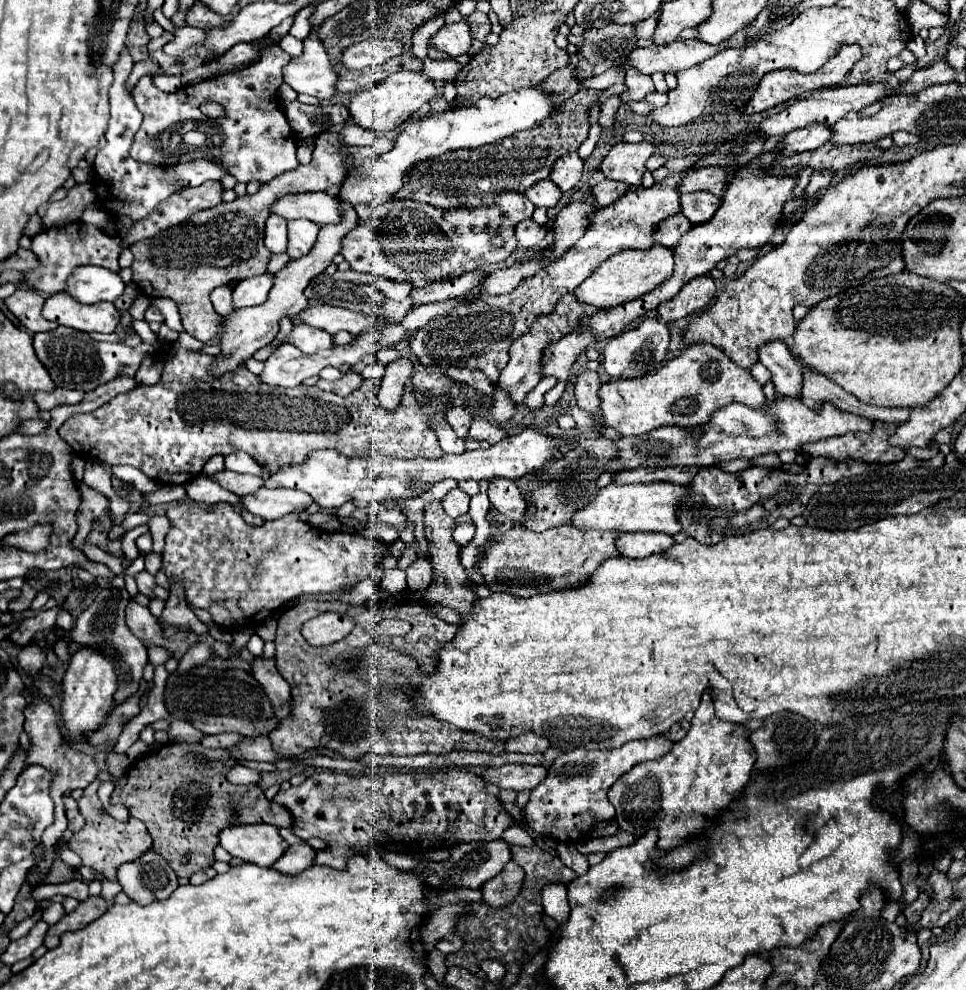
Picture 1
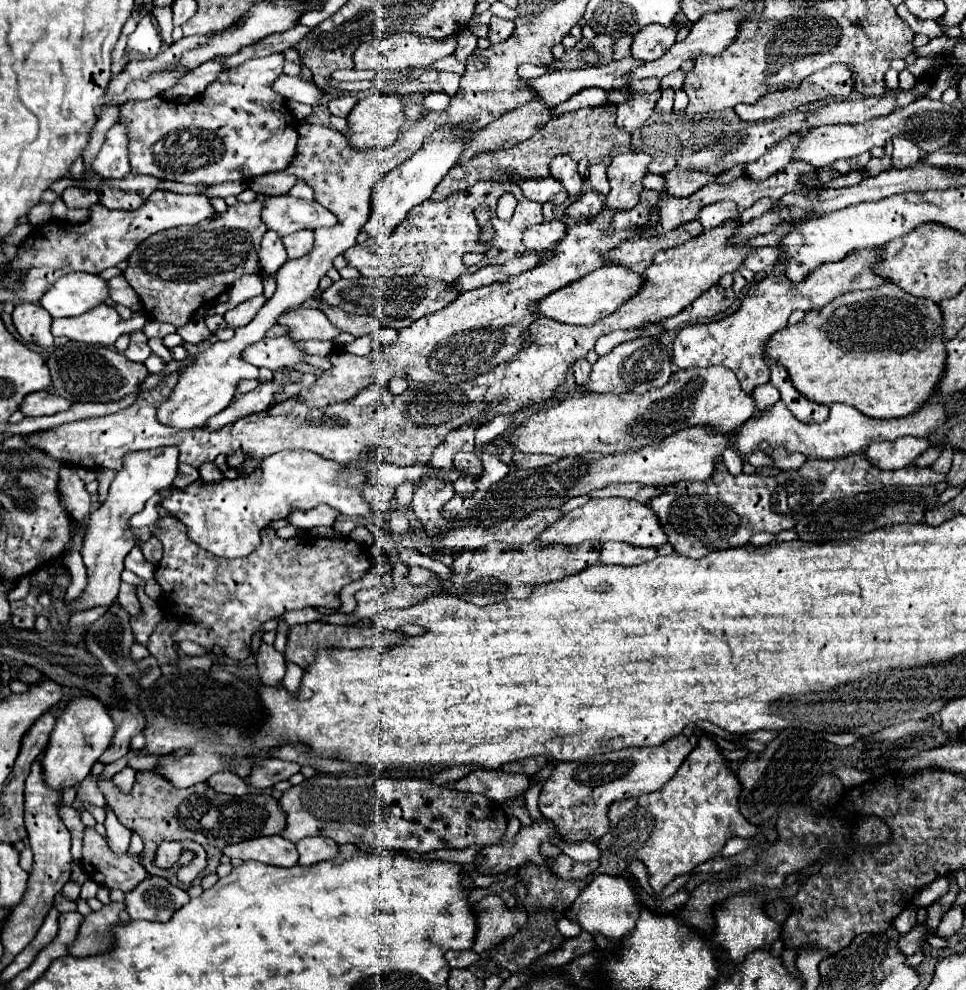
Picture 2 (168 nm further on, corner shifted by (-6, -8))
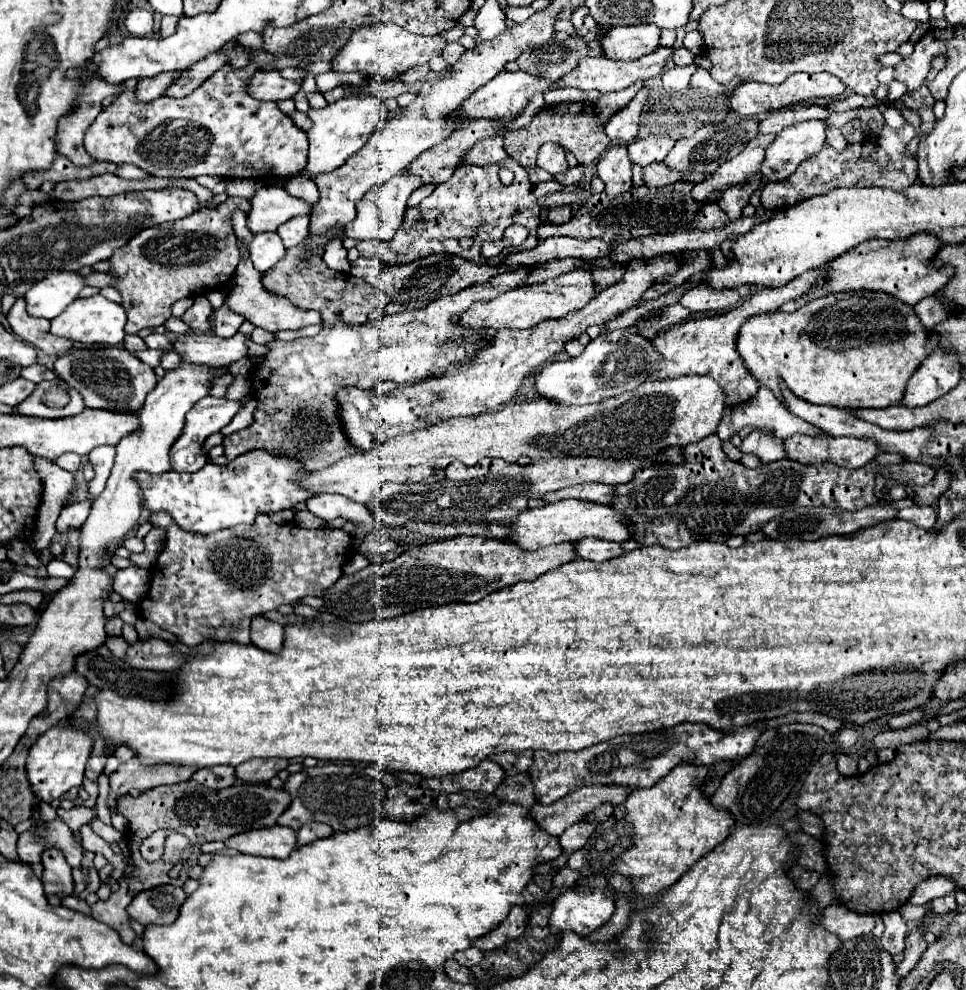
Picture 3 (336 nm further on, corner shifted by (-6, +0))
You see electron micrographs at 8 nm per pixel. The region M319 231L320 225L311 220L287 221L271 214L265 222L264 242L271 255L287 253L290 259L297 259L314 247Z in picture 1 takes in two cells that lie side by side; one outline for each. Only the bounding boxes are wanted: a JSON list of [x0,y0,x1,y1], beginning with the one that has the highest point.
[[264,214,287,255],[287,219,320,259]]

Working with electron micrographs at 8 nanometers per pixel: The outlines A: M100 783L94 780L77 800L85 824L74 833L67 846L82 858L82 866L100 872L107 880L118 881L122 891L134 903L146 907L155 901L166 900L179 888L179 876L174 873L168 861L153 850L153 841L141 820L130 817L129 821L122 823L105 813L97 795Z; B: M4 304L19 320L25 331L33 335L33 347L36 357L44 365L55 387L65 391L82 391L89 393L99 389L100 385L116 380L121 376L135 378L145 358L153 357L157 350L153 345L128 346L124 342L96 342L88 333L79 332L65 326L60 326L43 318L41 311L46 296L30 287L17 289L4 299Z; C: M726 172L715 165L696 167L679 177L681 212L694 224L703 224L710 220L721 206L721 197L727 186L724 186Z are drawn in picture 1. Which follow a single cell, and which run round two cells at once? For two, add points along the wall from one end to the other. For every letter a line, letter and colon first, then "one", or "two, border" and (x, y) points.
A: two, border (152, 849), (149, 849), (132, 862), (125, 862), (116, 871), (117, 880)
B: two, border (59, 326), (49, 331), (34, 332), (32, 334)
C: two, border (680, 195), (691, 191), (705, 190), (720, 197)

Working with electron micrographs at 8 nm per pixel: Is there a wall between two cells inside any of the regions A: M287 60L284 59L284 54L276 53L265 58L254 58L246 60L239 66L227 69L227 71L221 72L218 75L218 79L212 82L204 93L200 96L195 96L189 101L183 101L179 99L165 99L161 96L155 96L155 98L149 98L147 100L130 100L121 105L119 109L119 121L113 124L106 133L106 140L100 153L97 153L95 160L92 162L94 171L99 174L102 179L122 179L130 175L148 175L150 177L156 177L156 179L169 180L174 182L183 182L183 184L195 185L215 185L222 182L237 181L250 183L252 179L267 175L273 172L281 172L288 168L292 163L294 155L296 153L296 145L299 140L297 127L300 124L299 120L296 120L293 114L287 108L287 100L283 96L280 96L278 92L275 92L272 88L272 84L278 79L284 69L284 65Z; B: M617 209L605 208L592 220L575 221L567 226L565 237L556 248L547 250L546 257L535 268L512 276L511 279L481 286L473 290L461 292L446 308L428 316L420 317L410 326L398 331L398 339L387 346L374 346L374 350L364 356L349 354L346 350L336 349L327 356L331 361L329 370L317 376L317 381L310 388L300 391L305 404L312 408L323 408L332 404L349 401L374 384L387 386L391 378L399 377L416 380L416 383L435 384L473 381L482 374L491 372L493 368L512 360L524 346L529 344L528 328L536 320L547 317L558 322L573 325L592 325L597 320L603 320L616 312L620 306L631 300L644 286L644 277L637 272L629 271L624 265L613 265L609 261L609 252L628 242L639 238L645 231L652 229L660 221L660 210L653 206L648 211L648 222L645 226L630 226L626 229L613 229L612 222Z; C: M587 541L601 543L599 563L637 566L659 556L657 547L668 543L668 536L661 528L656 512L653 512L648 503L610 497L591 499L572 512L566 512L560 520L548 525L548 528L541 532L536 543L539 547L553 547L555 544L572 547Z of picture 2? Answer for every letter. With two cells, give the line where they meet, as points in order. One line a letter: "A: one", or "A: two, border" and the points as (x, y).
A: two, border (118, 121), (121, 121), (127, 128), (127, 152), (131, 172)
B: two, border (609, 265), (597, 267), (546, 295), (532, 308), (543, 316)
C: two, border (601, 543), (608, 540), (616, 540), (632, 546), (656, 547)

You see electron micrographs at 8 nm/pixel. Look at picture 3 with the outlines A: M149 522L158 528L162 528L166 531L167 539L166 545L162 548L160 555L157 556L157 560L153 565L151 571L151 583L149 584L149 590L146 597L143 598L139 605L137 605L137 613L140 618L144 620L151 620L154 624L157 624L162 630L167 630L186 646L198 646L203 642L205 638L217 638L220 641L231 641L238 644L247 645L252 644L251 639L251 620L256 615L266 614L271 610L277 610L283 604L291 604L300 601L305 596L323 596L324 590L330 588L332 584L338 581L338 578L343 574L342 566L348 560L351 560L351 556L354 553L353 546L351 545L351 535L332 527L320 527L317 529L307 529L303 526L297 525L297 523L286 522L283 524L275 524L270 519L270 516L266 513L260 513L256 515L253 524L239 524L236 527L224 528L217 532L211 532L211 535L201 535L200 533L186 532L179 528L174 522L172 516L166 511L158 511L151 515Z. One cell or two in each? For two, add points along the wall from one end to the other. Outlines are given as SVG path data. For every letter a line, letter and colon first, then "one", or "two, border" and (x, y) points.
A: one

